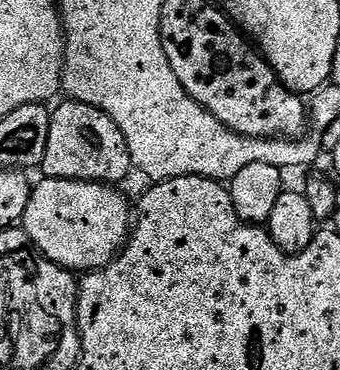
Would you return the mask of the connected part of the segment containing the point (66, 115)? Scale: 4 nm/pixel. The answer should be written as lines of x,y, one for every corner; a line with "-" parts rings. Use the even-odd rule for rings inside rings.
70,99
59,103
59,106
54,106
49,123
49,143
45,143
45,159
41,166
44,178
119,183
115,181
123,181
133,173
125,135
121,135
121,127
117,127
105,111

